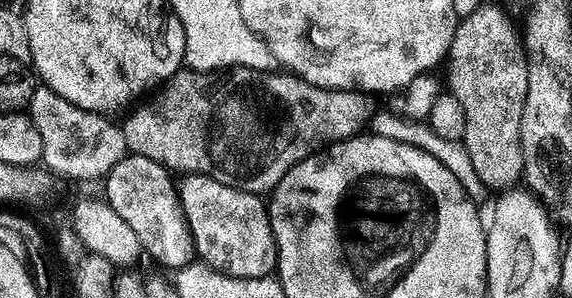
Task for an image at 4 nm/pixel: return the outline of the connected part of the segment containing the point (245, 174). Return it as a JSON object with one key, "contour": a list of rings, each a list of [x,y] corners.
{"contour":[[[179,70],[150,98],[140,102],[126,116],[127,120],[122,120],[128,152],[149,157],[149,161],[157,161],[157,165],[172,173],[213,177],[213,181],[221,181],[221,185],[262,196],[274,191],[285,173],[289,173],[289,169],[293,169],[301,160],[308,159],[330,144],[360,134],[377,110],[376,104],[371,104],[372,96],[362,91],[328,91],[314,87],[298,76],[275,74],[244,70],[240,79],[232,83],[215,83],[211,87],[207,80],[210,78],[200,72]]]}

